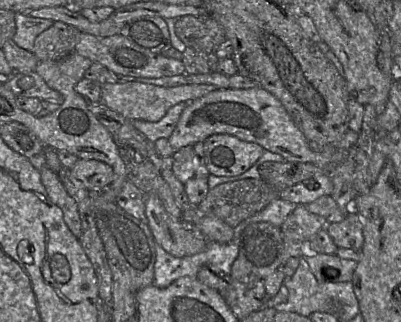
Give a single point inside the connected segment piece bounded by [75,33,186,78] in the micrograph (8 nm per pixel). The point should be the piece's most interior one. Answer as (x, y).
(117, 53)

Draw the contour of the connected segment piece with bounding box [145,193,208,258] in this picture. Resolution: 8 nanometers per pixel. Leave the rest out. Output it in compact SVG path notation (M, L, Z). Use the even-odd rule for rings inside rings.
M153 193L145 195L145 215L154 240L172 256L181 258L205 249L208 240L182 220L173 218Z

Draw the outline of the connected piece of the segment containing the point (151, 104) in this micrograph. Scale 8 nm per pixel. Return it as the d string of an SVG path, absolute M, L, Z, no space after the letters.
M137 81L124 83L105 83L101 89L101 102L128 120L157 122L167 111L181 102L200 98L217 87L212 84L185 84L175 87L162 87Z

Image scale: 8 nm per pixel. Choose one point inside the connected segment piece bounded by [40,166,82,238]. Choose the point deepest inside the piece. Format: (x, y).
(55, 189)

